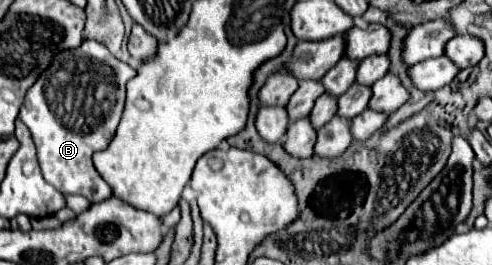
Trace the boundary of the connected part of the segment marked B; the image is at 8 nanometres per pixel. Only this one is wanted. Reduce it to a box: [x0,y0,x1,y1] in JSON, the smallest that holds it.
[19,41,137,203]

